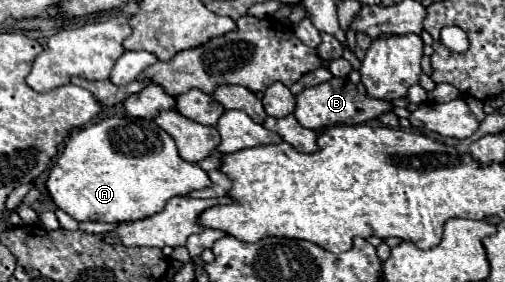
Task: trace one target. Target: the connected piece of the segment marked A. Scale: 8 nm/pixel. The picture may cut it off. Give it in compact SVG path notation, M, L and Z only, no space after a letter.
M130 116L106 118L72 132L64 144L62 154L58 156L56 164L50 168L50 174L46 178L46 190L52 202L78 222L140 220L144 216L160 212L160 208L164 208L164 204L172 196L184 196L188 192L206 188L208 184L212 184L208 180L208 174L200 166L180 160L172 136L168 136L162 128L156 128L154 120L130 118Z

